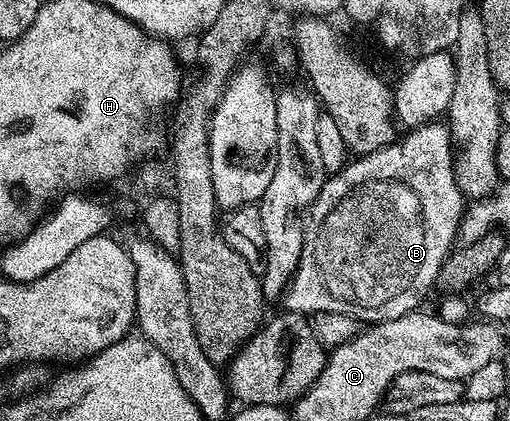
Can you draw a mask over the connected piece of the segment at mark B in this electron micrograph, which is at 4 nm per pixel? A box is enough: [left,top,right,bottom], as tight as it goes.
[281,127,465,324]

